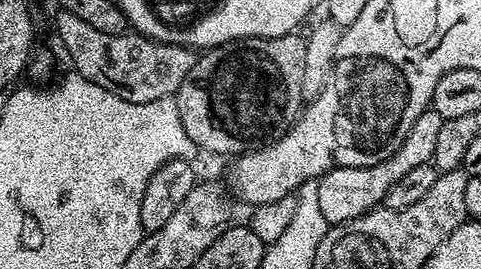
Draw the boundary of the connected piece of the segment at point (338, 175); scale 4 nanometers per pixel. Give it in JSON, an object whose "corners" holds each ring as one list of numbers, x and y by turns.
{"corners":[[427,109,424,113,420,113,420,117,416,117,416,125,412,125,408,137,404,137,400,149,396,149,392,157,371,167,334,167,317,180,320,213,324,213,327,224,346,223,350,219,367,215,385,200,388,189,392,189,392,185,396,185,396,181,400,181,404,173,416,169,416,165,431,162,436,153,436,140,442,121,440,113]]}

